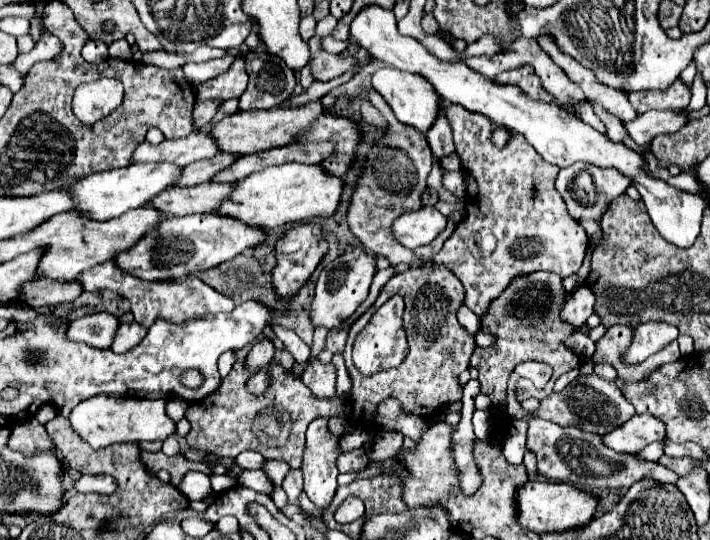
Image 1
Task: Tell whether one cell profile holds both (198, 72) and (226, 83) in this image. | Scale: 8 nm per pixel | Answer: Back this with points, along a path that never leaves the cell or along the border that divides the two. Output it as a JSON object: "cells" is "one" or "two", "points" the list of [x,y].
{"cells":"two","points":[[194,85],[213,80],[219,75],[226,73],[227,69],[234,65],[237,57]]}

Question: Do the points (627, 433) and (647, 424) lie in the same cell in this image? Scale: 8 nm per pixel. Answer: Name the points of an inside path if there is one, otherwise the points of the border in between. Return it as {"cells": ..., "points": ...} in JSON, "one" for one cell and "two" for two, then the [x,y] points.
{"cells":"one","points":[[638,426]]}

